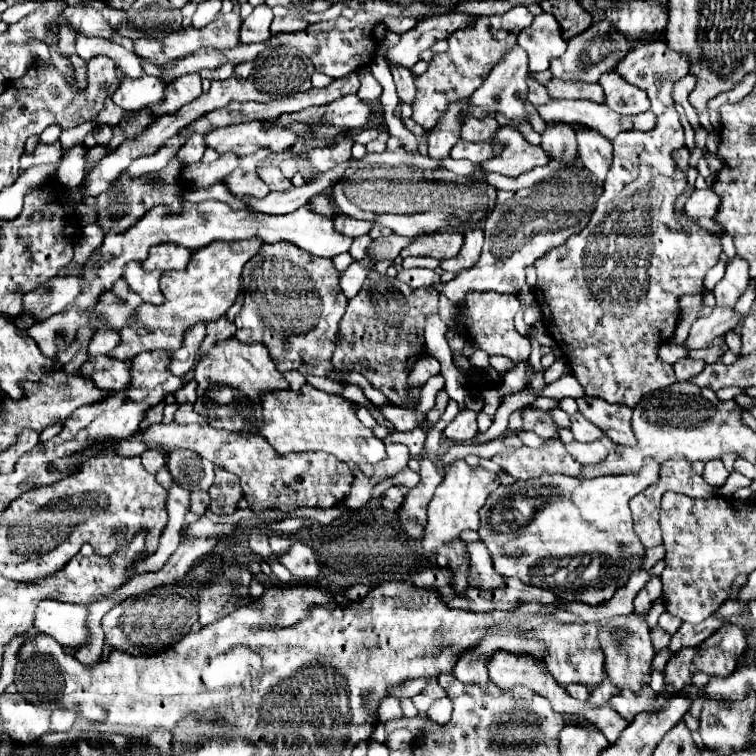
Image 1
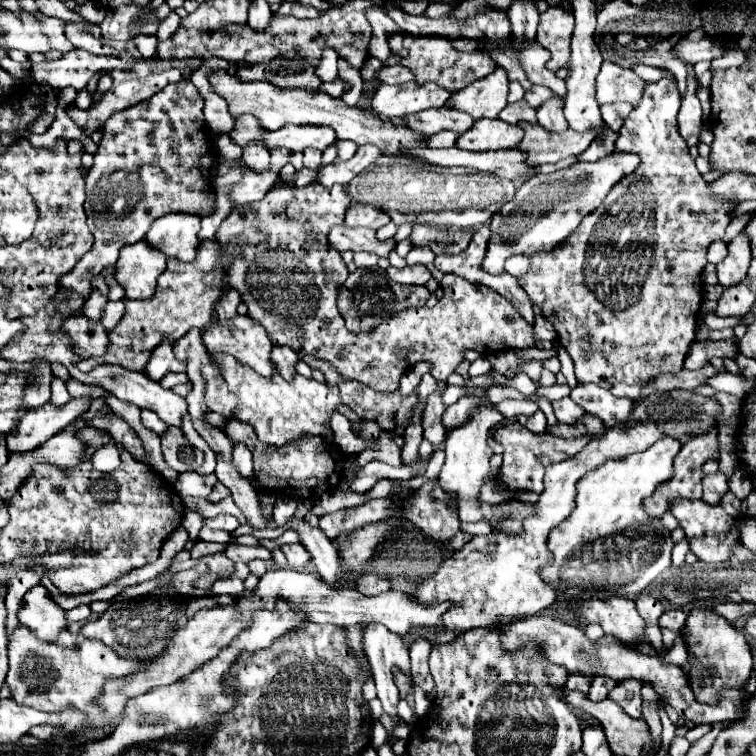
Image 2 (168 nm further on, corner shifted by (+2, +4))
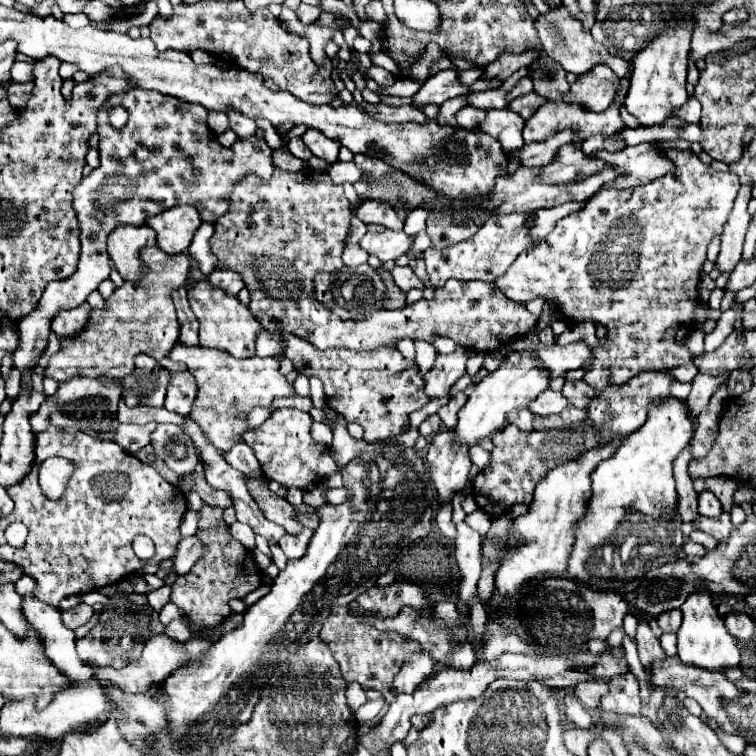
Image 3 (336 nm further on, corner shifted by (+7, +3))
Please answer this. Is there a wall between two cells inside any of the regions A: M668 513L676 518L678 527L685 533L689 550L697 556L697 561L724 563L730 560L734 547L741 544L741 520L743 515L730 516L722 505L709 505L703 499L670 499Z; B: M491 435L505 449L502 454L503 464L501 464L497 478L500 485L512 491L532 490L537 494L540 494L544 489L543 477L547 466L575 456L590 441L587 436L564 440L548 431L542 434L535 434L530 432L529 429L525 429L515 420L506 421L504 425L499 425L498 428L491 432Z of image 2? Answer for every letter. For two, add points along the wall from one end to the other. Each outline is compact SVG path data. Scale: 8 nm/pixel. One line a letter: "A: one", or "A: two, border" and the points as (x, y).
A: one
B: one

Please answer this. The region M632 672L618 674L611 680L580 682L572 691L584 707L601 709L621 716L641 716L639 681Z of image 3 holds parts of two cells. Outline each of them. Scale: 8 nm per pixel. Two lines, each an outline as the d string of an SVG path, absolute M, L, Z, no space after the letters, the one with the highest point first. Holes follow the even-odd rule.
M628 672L607 680L609 690L602 696L600 709L621 716L641 716L640 687L636 678Z
M605 679L580 682L572 689L576 698L588 709L599 709L602 696L606 695L608 690L608 684Z

